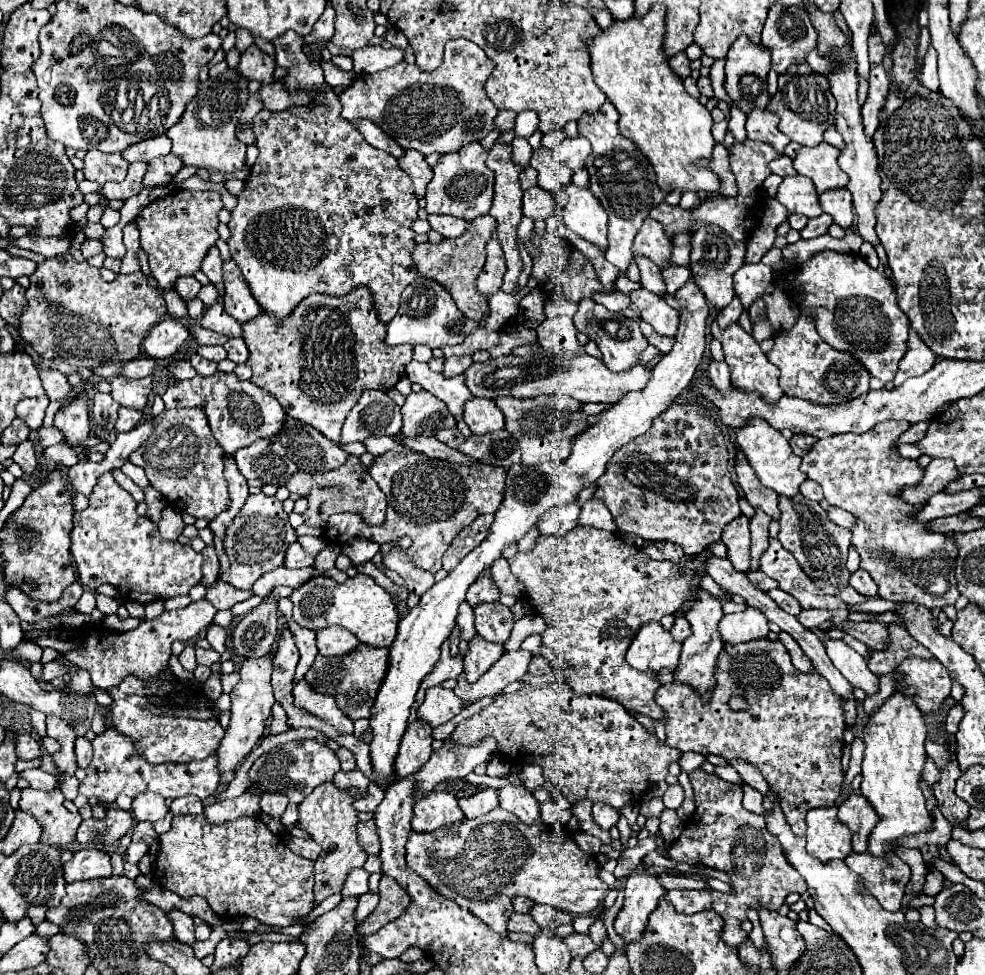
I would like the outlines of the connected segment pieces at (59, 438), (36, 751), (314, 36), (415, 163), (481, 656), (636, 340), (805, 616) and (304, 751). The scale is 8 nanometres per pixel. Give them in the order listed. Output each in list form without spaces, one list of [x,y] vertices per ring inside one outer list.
[[[41,427],[39,429],[39,439],[41,439],[41,445],[43,447],[51,447],[51,445],[57,445],[57,443],[63,443],[63,433],[57,429],[57,427]]]
[[[17,733],[19,735],[19,747],[17,747],[17,757],[23,759],[23,761],[31,761],[31,759],[37,759],[41,755],[41,745],[35,737],[31,735],[23,735],[23,733]]]
[[[327,5],[327,9],[323,11],[323,15],[319,17],[319,21],[315,23],[313,31],[305,37],[305,43],[317,43],[317,41],[325,41],[329,43],[333,39],[333,21],[335,21],[335,11],[331,11],[331,5]]]
[[[407,149],[399,157],[399,167],[411,177],[413,187],[415,187],[415,197],[423,199],[427,179],[431,179],[431,167],[425,163],[423,155],[419,151],[415,151],[415,149]]]
[[[475,635],[469,641],[469,651],[465,653],[465,673],[467,681],[475,683],[483,671],[487,671],[503,655],[501,643],[489,643],[481,635]]]
[[[581,299],[579,309],[573,317],[577,331],[583,331],[591,341],[595,341],[603,353],[603,361],[611,371],[625,371],[627,367],[633,367],[639,361],[639,353],[647,347],[647,339],[643,339],[643,333],[639,329],[639,323],[635,319],[613,315],[603,305],[595,303],[593,299]]]
[[[809,609],[809,611],[801,611],[801,615],[797,617],[805,627],[809,627],[809,629],[815,629],[819,623],[823,623],[823,621],[829,621],[831,619],[831,611],[823,611],[823,609],[819,609],[819,611],[813,611],[813,609]]]
[[[297,739],[283,745],[273,747],[269,753],[261,755],[251,771],[249,779],[259,781],[261,791],[279,791],[289,797],[291,803],[301,803],[319,783],[325,783],[327,779],[333,779],[333,775],[339,771],[339,759],[337,755],[327,747],[317,743],[315,739]]]

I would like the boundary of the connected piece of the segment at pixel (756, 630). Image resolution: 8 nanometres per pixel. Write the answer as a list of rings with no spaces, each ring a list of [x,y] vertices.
[[[747,607],[743,613],[723,615],[719,623],[723,643],[747,643],[751,639],[767,637],[767,617],[757,607]]]

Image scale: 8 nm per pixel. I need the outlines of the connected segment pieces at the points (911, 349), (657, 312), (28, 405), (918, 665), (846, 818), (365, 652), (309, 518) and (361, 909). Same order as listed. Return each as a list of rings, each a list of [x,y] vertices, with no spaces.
[[[911,329],[909,331],[909,341],[907,341],[907,355],[903,355],[899,363],[899,371],[895,375],[895,387],[899,387],[905,379],[909,377],[919,377],[927,373],[937,361],[937,355],[919,339],[919,335]]]
[[[637,289],[629,297],[631,297],[633,305],[639,307],[643,321],[653,325],[653,329],[659,331],[661,335],[675,337],[675,331],[679,325],[679,315],[673,307],[669,307],[665,303],[665,299],[661,299],[659,295],[655,295],[647,289]]]
[[[41,395],[35,399],[25,399],[17,405],[17,417],[21,417],[33,431],[41,427],[43,417],[45,417],[45,409],[49,405],[49,397]]]
[[[907,657],[899,667],[899,673],[905,673],[905,679],[897,685],[897,689],[903,687],[917,687],[919,695],[915,701],[919,703],[919,709],[925,715],[933,715],[941,709],[941,703],[951,693],[951,679],[947,675],[947,669],[937,659],[919,659],[919,657]]]
[[[851,793],[851,797],[839,807],[839,819],[845,823],[853,833],[853,851],[865,853],[869,843],[869,833],[879,821],[877,811],[867,803],[867,799],[859,793]]]
[[[361,643],[361,647],[357,647],[355,651],[351,651],[347,655],[341,655],[341,657],[317,655],[317,659],[315,659],[313,667],[307,671],[305,679],[309,681],[309,685],[315,691],[333,695],[337,699],[339,709],[345,715],[349,715],[353,721],[357,721],[361,717],[369,717],[377,691],[387,673],[387,667],[389,667],[389,649],[373,649],[373,647]]]
[[[349,455],[347,463],[343,463],[337,469],[325,471],[325,473],[313,473],[313,489],[307,495],[309,509],[305,511],[305,523],[309,527],[319,527],[327,525],[327,519],[336,513],[357,513],[363,517],[363,520],[369,525],[381,525],[385,521],[387,510],[387,500],[385,495],[379,491],[377,483],[371,479],[367,473],[365,465],[357,455]]]
[[[367,891],[365,895],[361,895],[361,897],[359,897],[359,907],[357,907],[357,911],[355,911],[355,919],[357,919],[357,921],[363,921],[365,915],[369,915],[377,903],[379,903],[379,895],[377,895],[377,893]]]

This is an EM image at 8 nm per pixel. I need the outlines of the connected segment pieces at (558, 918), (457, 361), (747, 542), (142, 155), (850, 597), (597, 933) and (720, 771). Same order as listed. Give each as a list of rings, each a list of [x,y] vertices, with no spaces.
[[[535,903],[535,905],[529,909],[529,915],[533,917],[535,923],[539,923],[539,927],[551,927],[553,931],[557,929],[557,925],[573,923],[573,917],[571,917],[569,913],[557,911],[557,909],[551,907],[551,905],[539,905],[539,903]]]
[[[465,355],[465,357],[449,357],[449,359],[445,361],[443,375],[447,375],[447,377],[461,375],[461,373],[463,373],[463,371],[467,371],[471,365],[473,365],[471,355]]]
[[[739,515],[737,519],[733,519],[723,535],[721,541],[727,547],[727,559],[731,561],[731,565],[735,567],[735,571],[739,573],[749,573],[751,571],[751,555],[749,555],[749,547],[751,547],[751,535],[749,535],[749,519],[745,515]]]
[[[159,135],[141,143],[135,143],[131,147],[127,147],[121,155],[127,163],[135,163],[135,161],[145,161],[149,163],[155,157],[163,157],[171,153],[171,141],[167,139],[167,135]]]
[[[847,585],[847,587],[843,587],[843,589],[837,589],[835,597],[839,597],[839,599],[842,599],[846,604],[849,605],[856,605],[872,599],[872,597],[867,597],[866,599],[859,595],[859,593],[857,593],[857,591],[855,591],[851,585]]]
[[[599,917],[595,923],[593,923],[593,927],[589,929],[589,937],[595,941],[595,943],[603,943],[603,939],[607,937],[607,931],[605,931],[605,927],[603,927],[603,919]]]
[[[718,766],[715,769],[715,774],[718,777],[720,777],[722,780],[728,783],[743,784],[740,775],[737,773],[737,771],[732,766],[727,766],[727,767]]]

